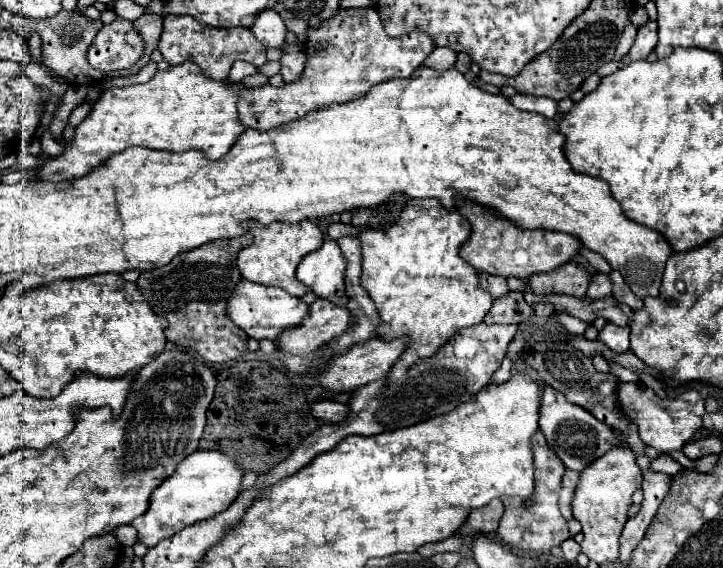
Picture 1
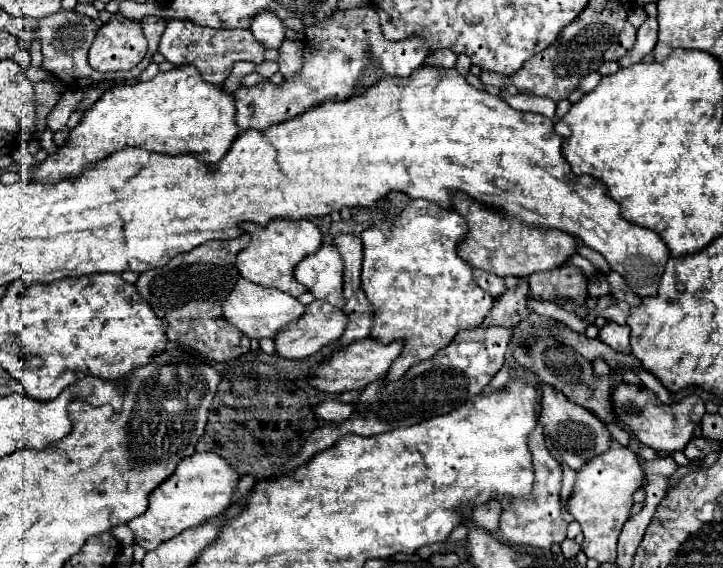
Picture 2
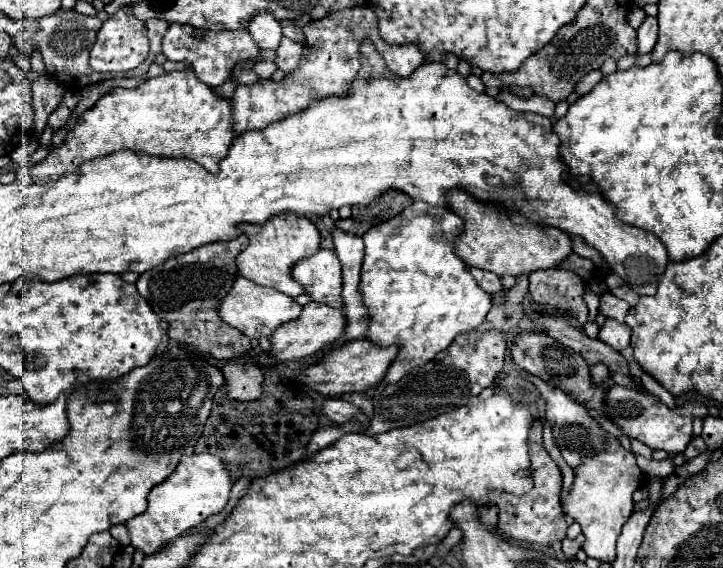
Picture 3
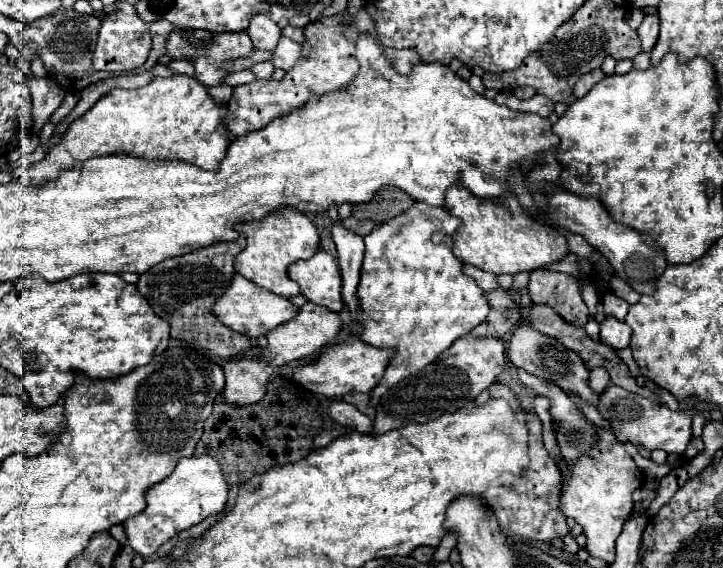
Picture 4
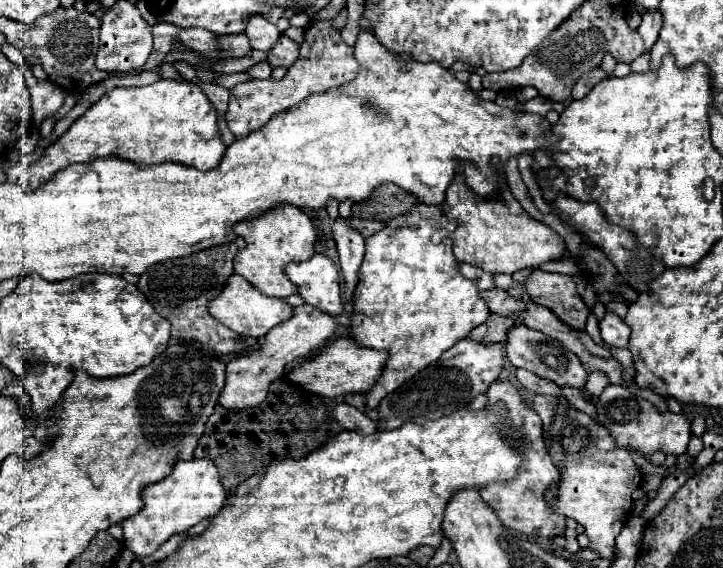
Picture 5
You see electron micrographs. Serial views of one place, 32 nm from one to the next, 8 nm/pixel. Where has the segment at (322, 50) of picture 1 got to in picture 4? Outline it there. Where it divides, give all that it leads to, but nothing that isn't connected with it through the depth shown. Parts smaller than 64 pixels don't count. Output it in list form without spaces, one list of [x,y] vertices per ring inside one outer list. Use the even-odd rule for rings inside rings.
[[[366,8],[358,10],[356,14],[344,12],[344,14],[336,14],[330,18],[320,18],[316,22],[310,22],[308,26],[304,26],[304,44],[302,44],[302,56],[296,64],[296,68],[292,68],[290,72],[286,72],[286,76],[276,82],[276,80],[254,80],[250,84],[244,86],[236,86],[234,94],[228,102],[228,124],[232,124],[232,134],[236,136],[244,136],[246,132],[252,130],[260,130],[264,128],[268,122],[280,118],[282,114],[290,114],[298,108],[302,108],[312,96],[324,96],[330,92],[340,92],[346,90],[346,86],[356,78],[358,74],[358,60],[356,60],[356,42],[348,40],[344,34],[346,26],[356,26],[358,34],[368,34],[372,38],[378,40],[376,34],[376,22],[372,18],[370,12],[366,12]],[[382,46],[382,48],[384,48],[384,54],[388,56],[388,62],[392,64],[392,68],[396,72],[404,74],[404,76],[410,74],[416,64],[420,64],[420,56],[418,56],[418,52],[414,48],[402,48],[402,50],[386,48],[386,46]]]

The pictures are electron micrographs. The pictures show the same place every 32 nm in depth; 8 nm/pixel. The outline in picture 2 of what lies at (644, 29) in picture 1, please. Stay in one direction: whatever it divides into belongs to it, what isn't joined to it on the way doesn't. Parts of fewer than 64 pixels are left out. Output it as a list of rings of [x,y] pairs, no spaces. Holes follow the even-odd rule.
[[[648,18],[640,28],[638,28],[638,38],[636,38],[636,44],[632,48],[632,52],[624,58],[620,58],[620,66],[622,68],[634,64],[634,62],[640,62],[646,54],[650,54],[654,50],[658,42],[658,24],[654,18]]]

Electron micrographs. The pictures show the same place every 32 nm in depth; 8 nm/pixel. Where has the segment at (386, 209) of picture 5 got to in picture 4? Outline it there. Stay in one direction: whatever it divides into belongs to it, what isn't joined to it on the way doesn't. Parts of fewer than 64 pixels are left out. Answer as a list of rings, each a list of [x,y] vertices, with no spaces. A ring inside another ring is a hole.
[[[384,188],[384,192],[378,192],[368,204],[352,206],[352,216],[358,220],[372,220],[382,224],[398,216],[412,204],[414,200],[406,192],[400,192],[398,188]]]

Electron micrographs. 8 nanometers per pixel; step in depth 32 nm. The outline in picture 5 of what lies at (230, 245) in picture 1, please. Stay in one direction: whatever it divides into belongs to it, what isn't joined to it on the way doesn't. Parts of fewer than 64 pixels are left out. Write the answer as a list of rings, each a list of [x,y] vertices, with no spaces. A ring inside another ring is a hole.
[[[236,238],[230,244],[212,246],[184,258],[160,262],[140,276],[138,290],[154,306],[154,310],[172,324],[172,338],[186,342],[194,348],[210,350],[214,356],[240,354],[248,348],[248,342],[244,342],[240,334],[224,328],[224,324],[220,324],[208,312],[208,304],[224,290],[224,284],[234,274],[232,260],[244,246],[244,238]]]

